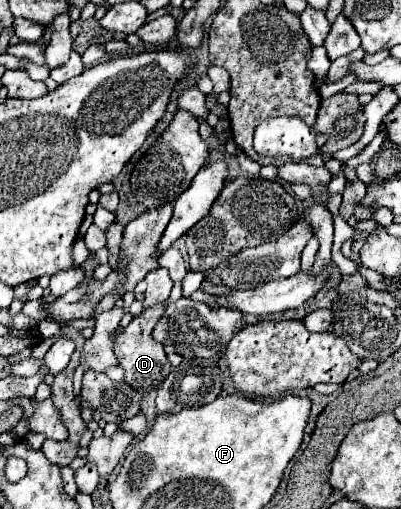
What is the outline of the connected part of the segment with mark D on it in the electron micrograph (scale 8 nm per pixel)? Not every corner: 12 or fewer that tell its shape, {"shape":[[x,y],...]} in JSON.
{"shape":[[158,304],[122,329],[114,342],[124,380],[138,392],[170,374],[152,330]]}

